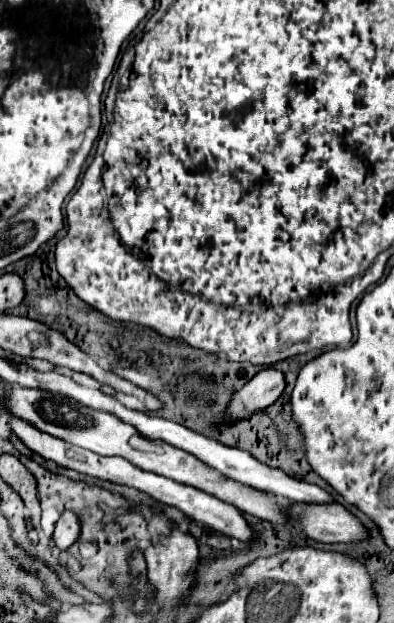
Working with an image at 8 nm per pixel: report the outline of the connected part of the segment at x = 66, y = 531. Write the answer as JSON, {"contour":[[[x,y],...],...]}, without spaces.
{"contour":[[[71,509],[63,511],[61,517],[59,517],[59,521],[57,521],[57,525],[55,525],[55,533],[53,533],[55,545],[61,551],[69,549],[77,541],[79,535],[81,535],[81,519]]]}

